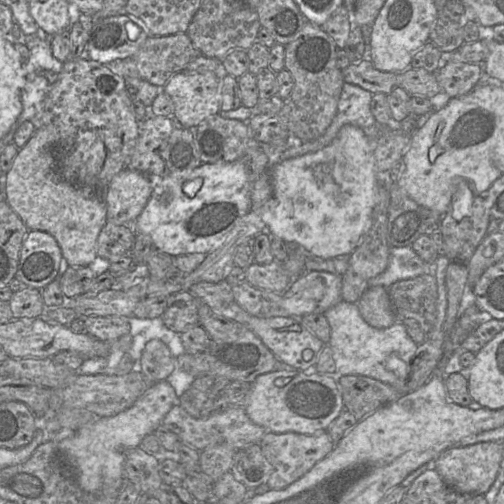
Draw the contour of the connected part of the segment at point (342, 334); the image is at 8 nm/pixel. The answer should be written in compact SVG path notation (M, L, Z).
M343 300L326 311L325 316L331 328L331 337L328 345L333 352L336 377L362 375L389 384L398 390L406 388L407 379L398 377L394 372L386 368L386 359L390 355L396 355L409 366L410 374L410 366L420 346L409 336L402 322L398 320L391 327L384 329L374 328L363 319L357 304Z

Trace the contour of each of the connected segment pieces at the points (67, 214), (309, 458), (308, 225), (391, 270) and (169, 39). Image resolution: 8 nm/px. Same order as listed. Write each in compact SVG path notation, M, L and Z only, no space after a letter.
M37 125L29 141L18 150L7 173L5 200L29 230L51 234L59 244L64 264L84 267L94 263L98 237L106 224L104 191L90 191L63 179L58 171L59 134L53 125Z
M327 431L307 435L296 432L273 433L268 432L259 442L262 453L270 463L270 477L266 483L268 489L283 489L303 475L317 462L328 456L334 449L335 443Z
M347 124L339 130L335 139L322 149L275 163L269 170L271 196L262 206L262 219L269 235L296 243L319 258L349 256L368 232L377 203L379 174L375 171L375 147L376 138L368 140L360 127Z
M409 247L391 248L385 271L369 281L370 286L391 287L394 283L431 274L431 264L423 261Z
M187 33L167 36L149 35L133 56L140 77L163 87L176 73L202 53L196 49Z

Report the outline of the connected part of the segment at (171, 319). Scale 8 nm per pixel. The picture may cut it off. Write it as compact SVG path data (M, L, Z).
M190 291L176 293L166 298L166 308L161 315L165 326L177 333L199 324L198 308L200 302Z

